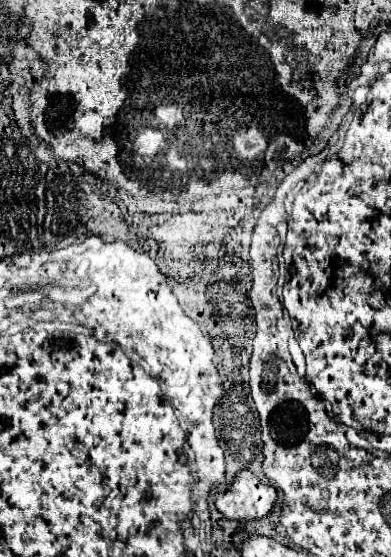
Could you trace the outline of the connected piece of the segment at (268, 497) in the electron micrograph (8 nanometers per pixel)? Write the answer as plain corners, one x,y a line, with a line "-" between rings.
243,469
235,475
235,479
227,485
227,489
221,489
215,493
215,507
217,511
221,511
227,519
235,519
235,521
245,521
245,519
255,519
255,517
265,517
273,503
275,503
275,489
273,485
269,485
267,481
261,481
255,473
251,473
249,469

